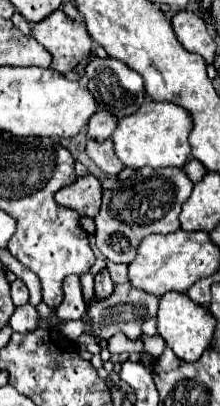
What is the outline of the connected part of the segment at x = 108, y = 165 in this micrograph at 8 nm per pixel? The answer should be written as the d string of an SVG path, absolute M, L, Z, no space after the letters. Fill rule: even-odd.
M90 139L88 145L86 145L86 153L88 153L88 157L90 157L102 171L106 171L106 173L110 173L110 175L118 175L118 173L124 169L122 161L118 161L118 157L116 157L116 153L114 153L114 145L112 145L110 139L108 139L108 141L102 141L102 143Z

